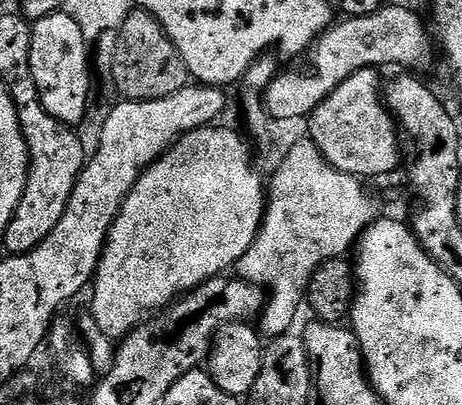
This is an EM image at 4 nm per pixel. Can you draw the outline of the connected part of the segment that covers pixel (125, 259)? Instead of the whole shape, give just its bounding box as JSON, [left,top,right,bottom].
[91,125,267,341]

